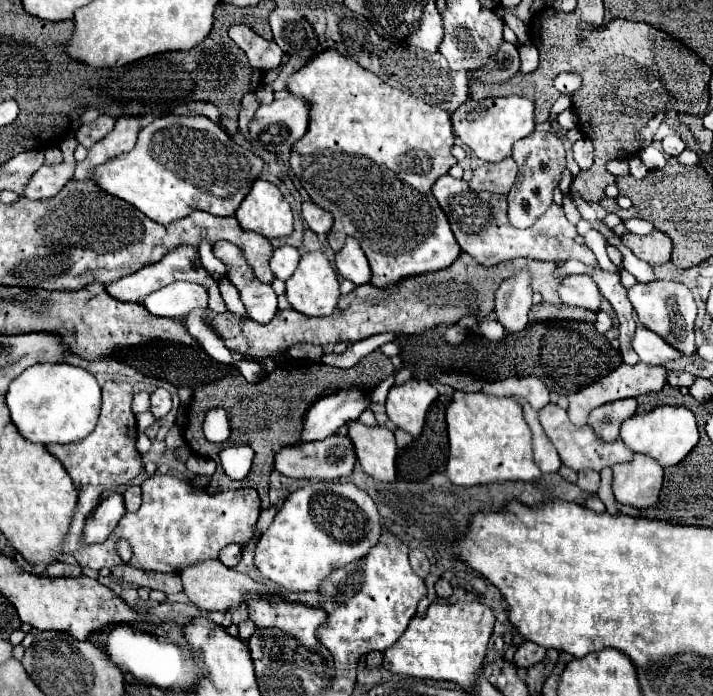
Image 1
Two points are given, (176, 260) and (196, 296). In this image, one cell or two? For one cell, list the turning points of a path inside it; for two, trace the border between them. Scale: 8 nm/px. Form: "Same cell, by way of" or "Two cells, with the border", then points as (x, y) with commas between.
Two cells, with the border (140, 302), (147, 295), (152, 294), (153, 291), (166, 287), (173, 283), (173, 281), (181, 280), (203, 285), (208, 291), (208, 306)

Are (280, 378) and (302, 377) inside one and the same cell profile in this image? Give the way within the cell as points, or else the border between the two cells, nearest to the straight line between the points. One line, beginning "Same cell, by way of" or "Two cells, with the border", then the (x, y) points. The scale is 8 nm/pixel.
Same cell, by way of (291, 379)

